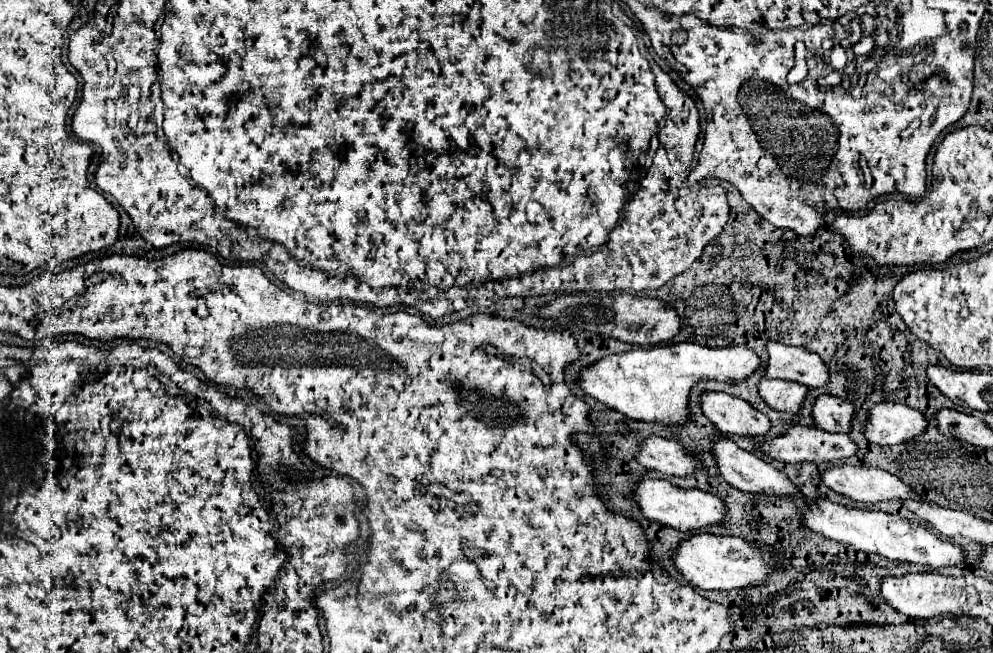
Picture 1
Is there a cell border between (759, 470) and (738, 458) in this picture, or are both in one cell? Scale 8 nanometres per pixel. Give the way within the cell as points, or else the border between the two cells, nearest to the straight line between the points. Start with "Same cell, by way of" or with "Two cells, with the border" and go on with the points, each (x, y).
Same cell, by way of (747, 470)

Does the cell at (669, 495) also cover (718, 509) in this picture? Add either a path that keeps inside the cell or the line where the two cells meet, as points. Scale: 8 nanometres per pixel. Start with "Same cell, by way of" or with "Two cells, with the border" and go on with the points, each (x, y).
Same cell, by way of (716, 512)

